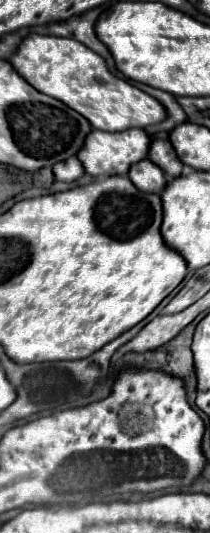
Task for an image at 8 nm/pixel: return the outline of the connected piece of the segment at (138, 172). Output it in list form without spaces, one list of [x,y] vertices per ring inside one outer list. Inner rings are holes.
[[[138,161],[138,165],[130,165],[128,171],[130,181],[146,191],[146,193],[162,193],[162,189],[166,187],[166,177],[162,173],[162,169],[158,169],[158,165],[152,165],[152,161]]]

